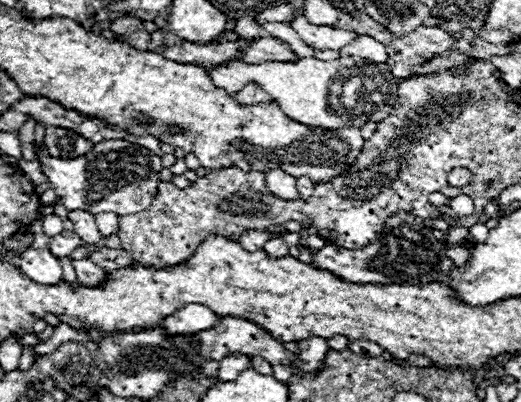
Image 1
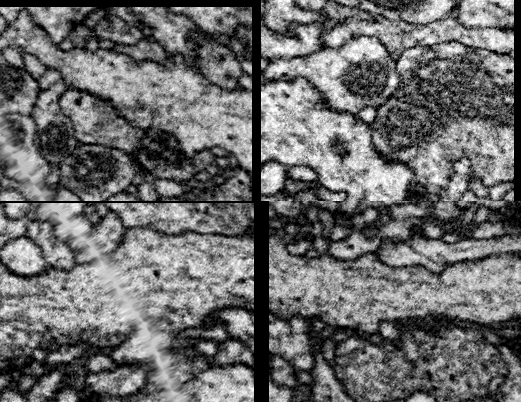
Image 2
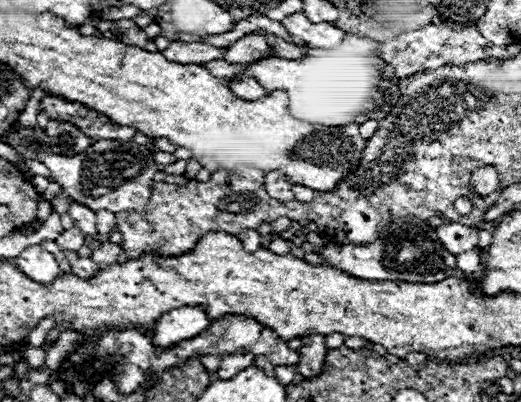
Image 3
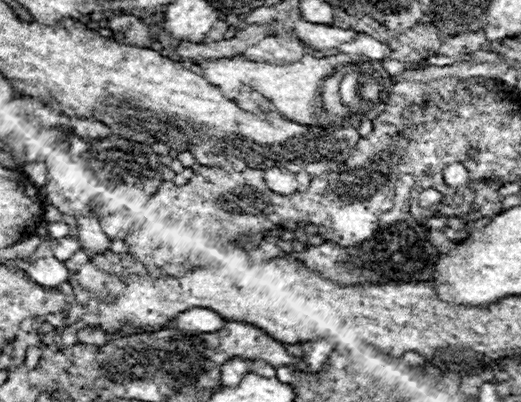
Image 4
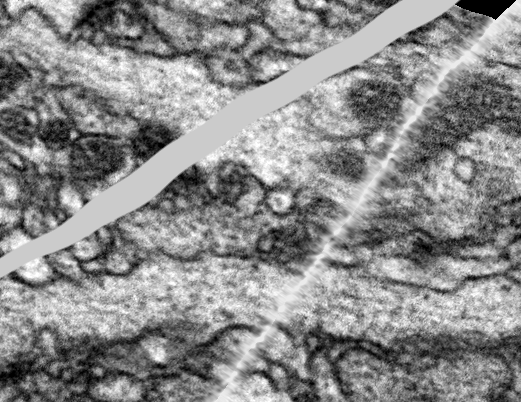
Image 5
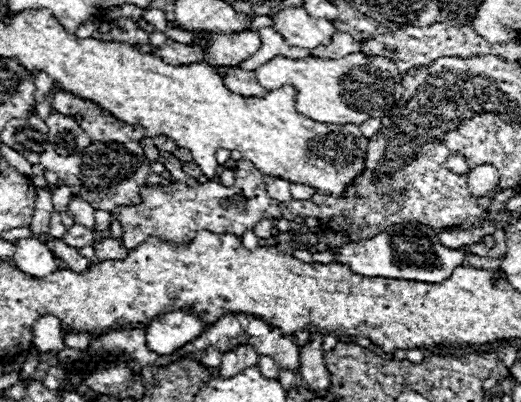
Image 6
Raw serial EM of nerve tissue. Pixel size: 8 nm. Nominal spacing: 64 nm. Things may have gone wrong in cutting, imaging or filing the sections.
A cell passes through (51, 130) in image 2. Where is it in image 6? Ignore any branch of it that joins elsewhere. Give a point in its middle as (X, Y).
(66, 135)

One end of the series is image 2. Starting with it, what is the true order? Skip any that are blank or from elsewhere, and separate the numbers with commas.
2, 5, 6, 3, 1, 4

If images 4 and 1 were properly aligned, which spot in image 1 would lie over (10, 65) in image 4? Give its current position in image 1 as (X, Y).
(14, 68)

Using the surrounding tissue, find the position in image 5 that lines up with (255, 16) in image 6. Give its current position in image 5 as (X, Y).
(245, 8)

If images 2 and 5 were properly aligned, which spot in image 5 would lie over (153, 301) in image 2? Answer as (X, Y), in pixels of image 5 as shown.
(166, 319)

